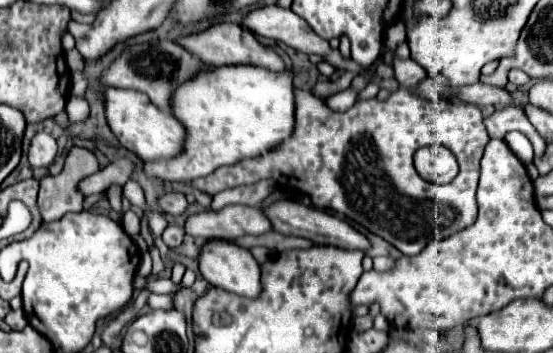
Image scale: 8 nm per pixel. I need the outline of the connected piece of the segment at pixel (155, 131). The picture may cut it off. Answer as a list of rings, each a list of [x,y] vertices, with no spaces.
[[[107,88],[105,90],[105,118],[115,134],[115,138],[133,154],[137,154],[143,162],[159,160],[159,158],[171,158],[183,148],[185,140],[185,128],[173,114],[165,114],[165,110],[157,110],[145,94],[135,90],[117,90]]]

